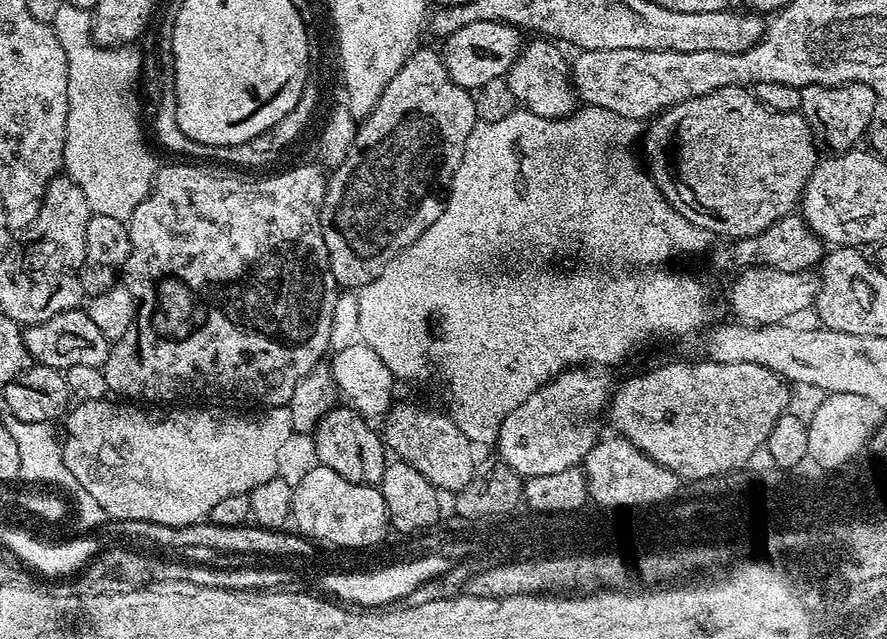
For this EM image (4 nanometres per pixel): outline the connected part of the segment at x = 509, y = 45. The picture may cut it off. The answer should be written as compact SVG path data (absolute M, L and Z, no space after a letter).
M470 22L462 26L462 30L454 30L454 34L443 37L442 57L448 76L458 86L466 89L483 86L485 82L499 76L507 77L510 66L518 58L522 47L521 29L513 24L499 22Z

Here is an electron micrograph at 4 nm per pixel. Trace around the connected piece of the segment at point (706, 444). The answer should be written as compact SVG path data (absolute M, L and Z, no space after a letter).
M703 358L704 360L676 360L673 364L664 364L661 368L652 368L649 372L644 372L641 376L632 376L629 380L624 380L615 385L614 391L610 397L610 403L606 409L607 419L612 419L612 424L617 433L626 437L634 446L638 446L638 450L642 450L654 462L658 462L662 466L670 466L675 473L684 472L684 475L703 476L712 472L722 474L724 470L731 472L743 469L744 463L755 454L756 451L763 449L768 443L768 432L774 426L774 422L778 422L778 418L783 416L788 404L788 388L781 377L771 372L766 366L758 366L750 362L718 362L711 358Z

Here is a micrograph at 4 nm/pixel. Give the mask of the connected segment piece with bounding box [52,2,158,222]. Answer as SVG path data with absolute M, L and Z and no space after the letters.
M67 2L58 6L58 18L54 18L52 27L56 30L58 42L62 42L62 50L66 50L66 62L68 63L68 121L64 135L64 168L67 175L71 176L75 184L82 190L82 194L86 194L86 202L94 214L107 214L110 218L118 218L127 222L132 219L138 202L142 202L142 198L148 196L148 191L152 189L158 171L158 163L156 164L155 158L152 157L151 150L144 145L144 132L140 129L140 100L136 97L136 79L140 76L139 47L103 48L101 44L96 44L92 41L91 11L78 6L70 6Z

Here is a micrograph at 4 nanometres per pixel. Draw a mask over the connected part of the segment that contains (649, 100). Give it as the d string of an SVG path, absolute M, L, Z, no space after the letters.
M760 40L750 50L738 54L722 54L714 50L698 50L697 52L651 52L650 50L583 50L575 53L570 64L570 75L573 89L585 105L602 110L610 110L622 118L647 121L666 108L681 104L691 96L710 94L722 86L738 84L755 86L756 72L764 72L764 40Z

